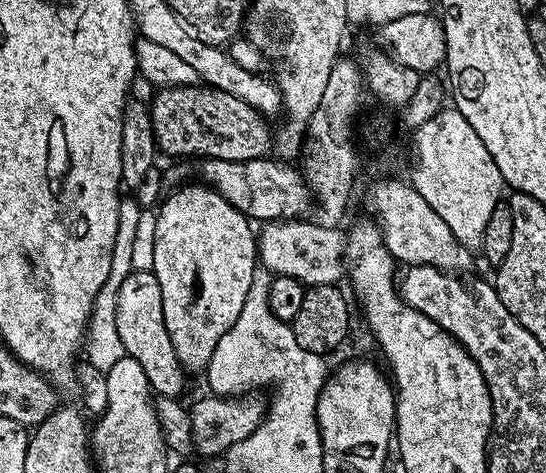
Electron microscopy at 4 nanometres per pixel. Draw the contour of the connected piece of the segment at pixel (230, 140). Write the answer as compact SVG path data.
M200 84L187 87L159 89L148 106L149 119L158 150L169 157L197 157L196 159L227 159L246 161L270 156L275 137L264 116L255 111L243 99L202 87Z

